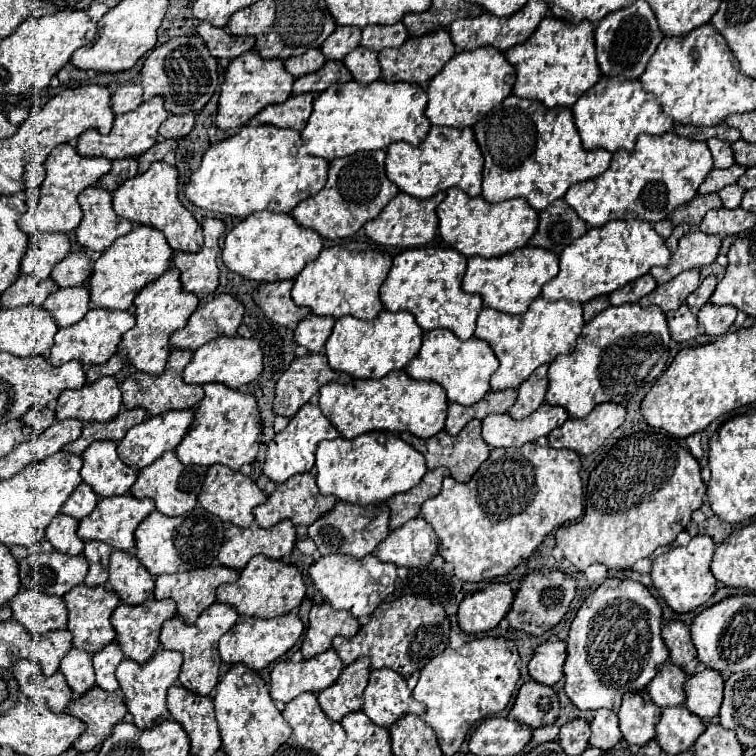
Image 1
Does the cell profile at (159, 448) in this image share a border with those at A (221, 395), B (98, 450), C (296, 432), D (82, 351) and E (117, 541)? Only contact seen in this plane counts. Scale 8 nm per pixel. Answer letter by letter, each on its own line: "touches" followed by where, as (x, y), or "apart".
A: touches (188, 429)
B: touches (122, 460)
C: apart
D: apart
E: apart

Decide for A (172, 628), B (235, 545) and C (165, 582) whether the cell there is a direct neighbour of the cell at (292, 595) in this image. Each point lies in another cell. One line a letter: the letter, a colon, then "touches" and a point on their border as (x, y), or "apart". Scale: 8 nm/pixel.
A: touches (229, 604)
B: touches (261, 555)
C: touches (227, 583)

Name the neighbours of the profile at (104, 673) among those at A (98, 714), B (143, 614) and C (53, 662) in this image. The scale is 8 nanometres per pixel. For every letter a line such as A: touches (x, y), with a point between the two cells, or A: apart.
A: touches (104, 688)
B: touches (120, 648)
C: apart

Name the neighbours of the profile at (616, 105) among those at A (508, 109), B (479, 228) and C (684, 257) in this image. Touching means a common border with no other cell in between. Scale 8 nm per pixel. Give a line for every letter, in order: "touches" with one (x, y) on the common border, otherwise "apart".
A: touches (580, 137)
B: apart
C: apart

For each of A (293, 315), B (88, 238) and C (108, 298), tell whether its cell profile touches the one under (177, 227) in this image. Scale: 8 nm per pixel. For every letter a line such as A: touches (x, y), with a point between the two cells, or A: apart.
A: apart
B: touches (116, 212)
C: touches (159, 231)

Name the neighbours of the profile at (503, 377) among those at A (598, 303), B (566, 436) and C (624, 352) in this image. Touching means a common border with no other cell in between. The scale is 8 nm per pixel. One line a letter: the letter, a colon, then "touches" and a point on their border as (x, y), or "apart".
A: touches (582, 313)
B: apart
C: touches (574, 346)

